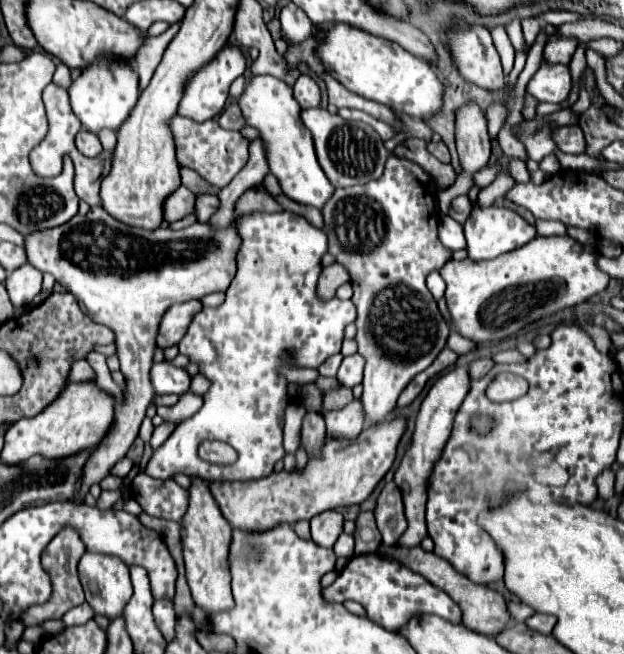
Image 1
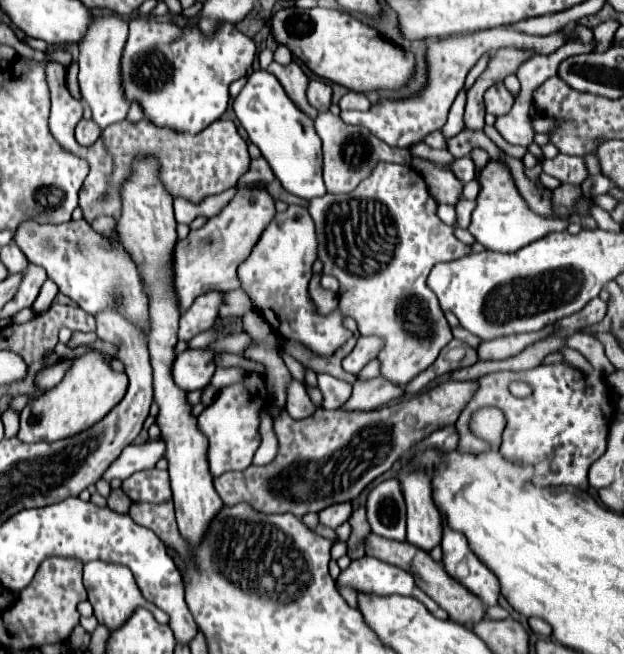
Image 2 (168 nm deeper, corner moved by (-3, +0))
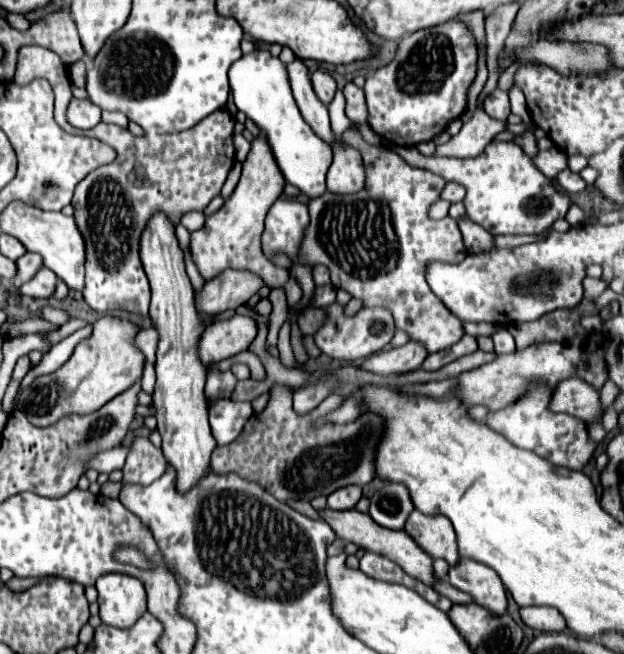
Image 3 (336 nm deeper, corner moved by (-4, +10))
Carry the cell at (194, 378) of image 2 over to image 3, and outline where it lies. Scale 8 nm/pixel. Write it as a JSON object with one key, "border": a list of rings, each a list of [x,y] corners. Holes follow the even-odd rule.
{"border":[[[236,314],[228,320],[214,322],[198,340],[198,358],[204,366],[232,358],[250,348],[256,332],[258,328],[252,316]]]}

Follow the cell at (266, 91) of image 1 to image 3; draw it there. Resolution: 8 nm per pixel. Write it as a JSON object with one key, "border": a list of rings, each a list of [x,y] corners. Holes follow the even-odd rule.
{"border":[[[254,50],[232,64],[230,88],[236,108],[264,132],[286,182],[298,186],[306,196],[322,194],[326,190],[326,172],[330,168],[330,146],[312,132],[296,108],[286,66],[270,56],[268,50]]]}

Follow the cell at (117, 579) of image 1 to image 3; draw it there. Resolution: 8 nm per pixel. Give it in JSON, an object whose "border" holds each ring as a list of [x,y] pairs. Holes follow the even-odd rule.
{"border":[[[104,574],[96,580],[102,624],[130,628],[146,612],[146,592],[140,580],[128,574]]]}

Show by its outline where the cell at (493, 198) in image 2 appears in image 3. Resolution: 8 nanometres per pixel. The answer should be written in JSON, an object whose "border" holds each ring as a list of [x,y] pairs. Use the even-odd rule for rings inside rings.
{"border":[[[494,140],[476,158],[428,158],[418,152],[416,146],[396,148],[396,152],[410,164],[428,168],[448,182],[460,182],[466,188],[464,206],[468,218],[496,234],[544,234],[554,220],[564,218],[570,208],[570,198],[562,194],[552,180],[548,180],[532,162],[530,156],[514,142]]]}

